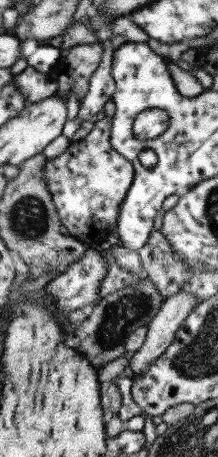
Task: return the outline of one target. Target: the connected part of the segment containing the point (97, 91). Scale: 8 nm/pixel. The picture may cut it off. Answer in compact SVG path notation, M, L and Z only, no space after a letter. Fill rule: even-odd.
M104 46L101 61L88 80L88 92L80 99L76 117L68 119L63 124L62 136L70 139L82 121L94 120L96 113L102 110L104 103L111 100L115 87L110 74L112 53L110 46Z

